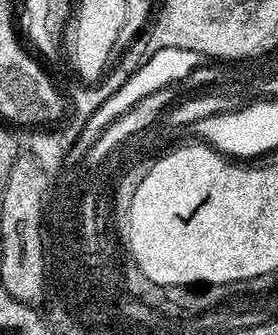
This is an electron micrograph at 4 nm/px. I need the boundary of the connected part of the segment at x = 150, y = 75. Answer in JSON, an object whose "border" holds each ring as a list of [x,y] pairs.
{"border":[[[163,47],[163,51],[155,51],[144,58],[146,61],[129,73],[129,82],[115,91],[98,110],[91,113],[83,127],[82,134],[75,139],[73,146],[67,151],[64,163],[75,163],[80,160],[82,153],[89,149],[90,142],[100,139],[100,135],[110,124],[128,113],[134,105],[140,103],[145,96],[151,96],[161,90],[168,90],[180,81],[188,82],[192,73],[203,65],[203,58],[195,51],[183,51],[183,47]]]}

